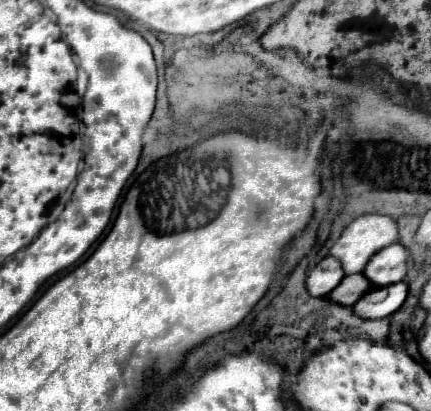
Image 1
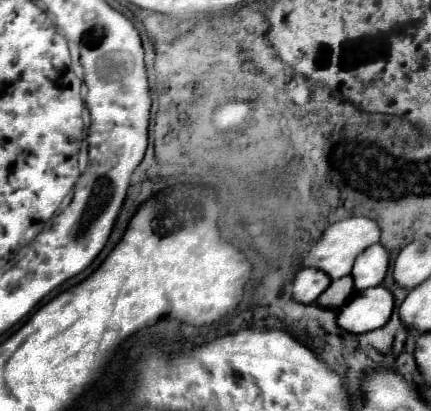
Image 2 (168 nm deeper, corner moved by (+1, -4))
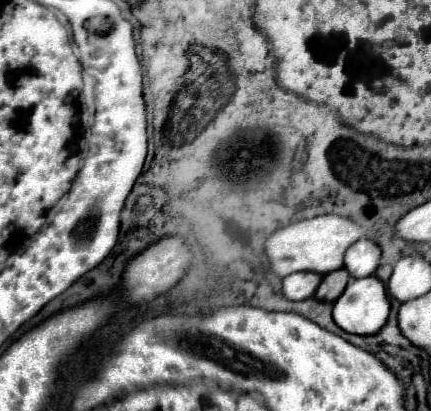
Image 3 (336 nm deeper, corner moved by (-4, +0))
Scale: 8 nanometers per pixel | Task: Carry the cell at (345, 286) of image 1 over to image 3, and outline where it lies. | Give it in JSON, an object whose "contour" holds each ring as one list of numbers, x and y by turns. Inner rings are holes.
{"contour":[[337,269,333,273,325,273,321,279,321,285,315,291,315,299,319,301,335,301,345,291,349,281,349,275,345,269]]}

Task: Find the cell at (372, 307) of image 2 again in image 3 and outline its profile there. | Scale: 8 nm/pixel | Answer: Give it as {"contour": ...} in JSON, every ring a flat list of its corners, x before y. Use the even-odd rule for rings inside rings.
{"contour":[[375,277,355,279,335,301,335,323,355,335,375,335,389,317,389,297,385,285]]}

